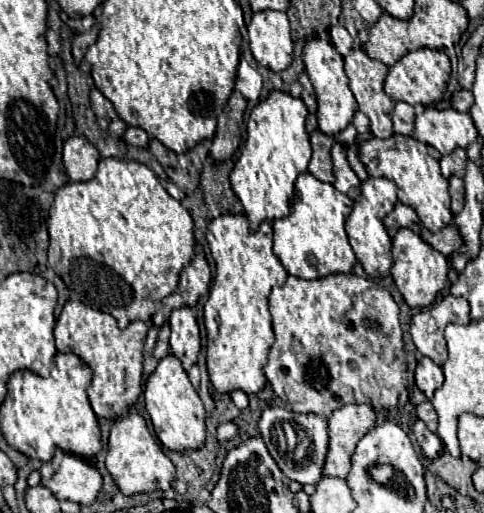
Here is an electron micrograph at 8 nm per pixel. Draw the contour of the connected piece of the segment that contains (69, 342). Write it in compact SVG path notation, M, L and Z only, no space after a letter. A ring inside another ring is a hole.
M69 300L63 306L55 324L57 352L77 354L93 370L93 380L87 388L87 396L93 412L99 418L121 418L129 410L129 406L137 402L143 380L143 344L147 330L147 324L141 320L135 320L121 330L111 314L87 308L85 304L75 300Z

